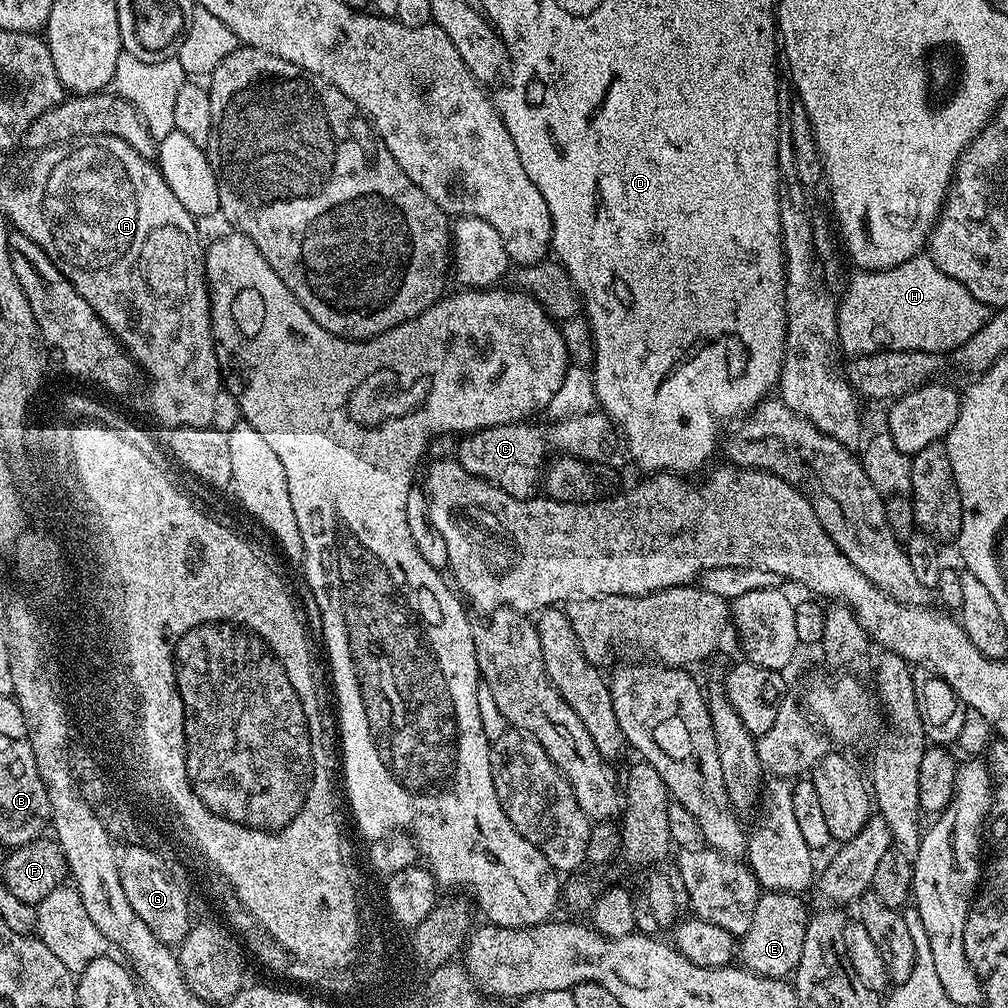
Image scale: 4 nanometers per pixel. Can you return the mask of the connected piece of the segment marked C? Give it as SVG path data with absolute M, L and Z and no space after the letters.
M603 410L553 421L553 424L509 422L473 431L465 435L468 437L454 452L455 459L460 461L461 468L504 489L506 494L519 500L531 500L541 491L542 473L553 454L577 456L579 460L589 460L592 464L608 464L622 452L621 433Z

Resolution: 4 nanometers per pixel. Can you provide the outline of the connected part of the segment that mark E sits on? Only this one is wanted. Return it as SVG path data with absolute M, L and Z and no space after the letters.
M761 891L757 908L750 919L750 928L746 930L738 944L738 956L743 967L760 976L775 976L777 978L788 978L795 973L798 962L802 958L802 944L806 938L806 925L810 919L810 912L804 909L804 904L800 899L801 897L796 894Z

